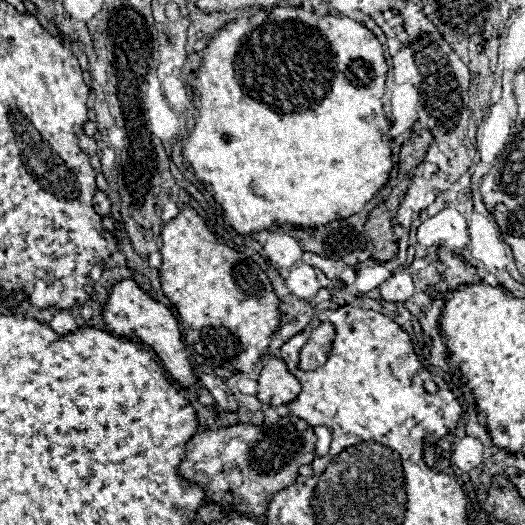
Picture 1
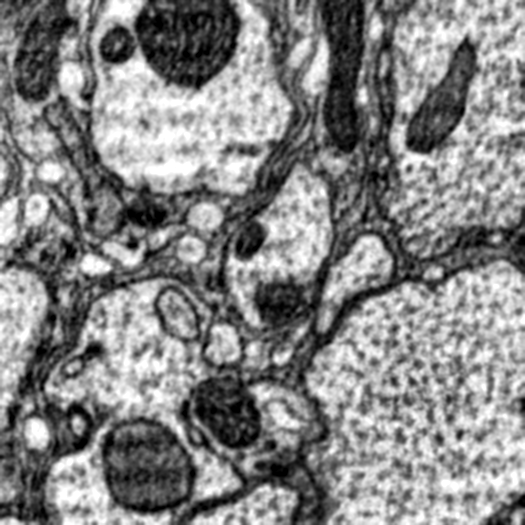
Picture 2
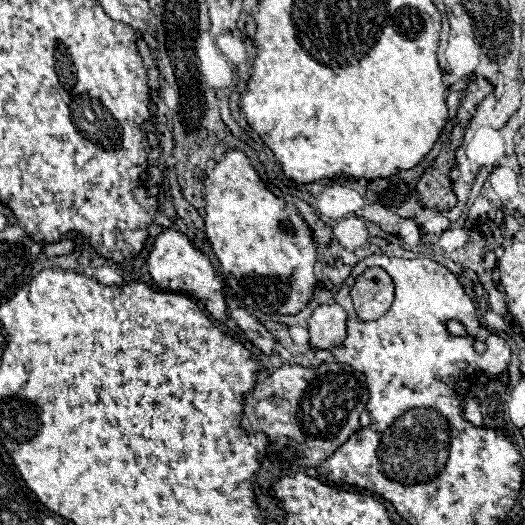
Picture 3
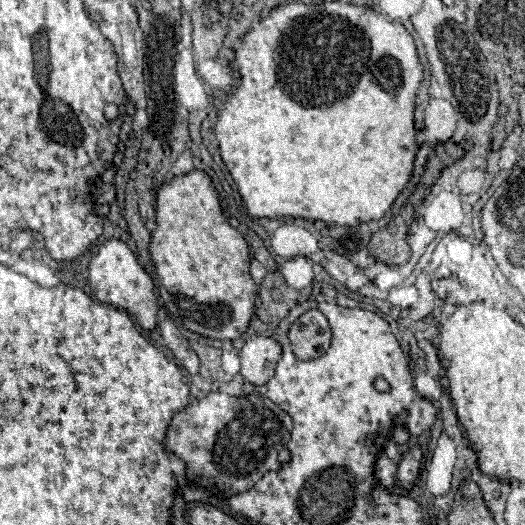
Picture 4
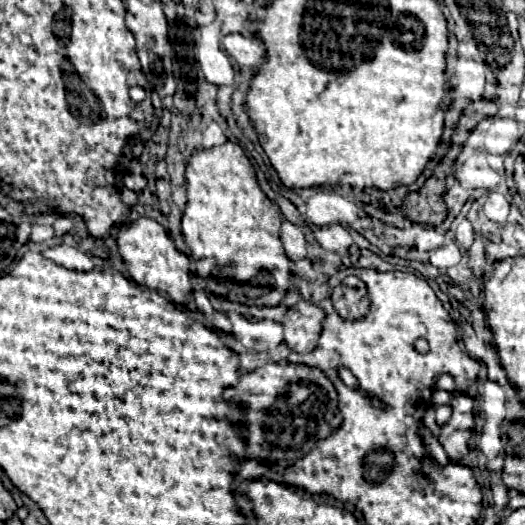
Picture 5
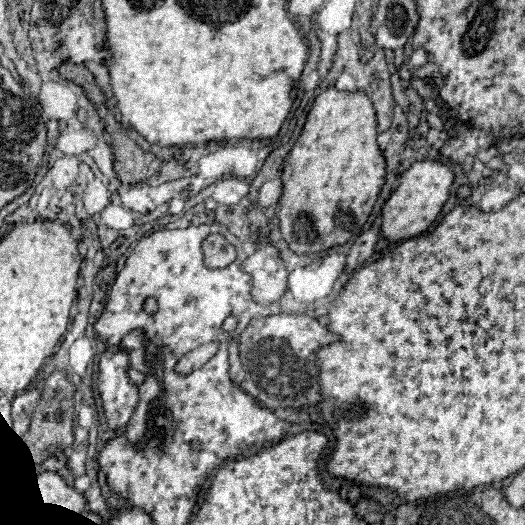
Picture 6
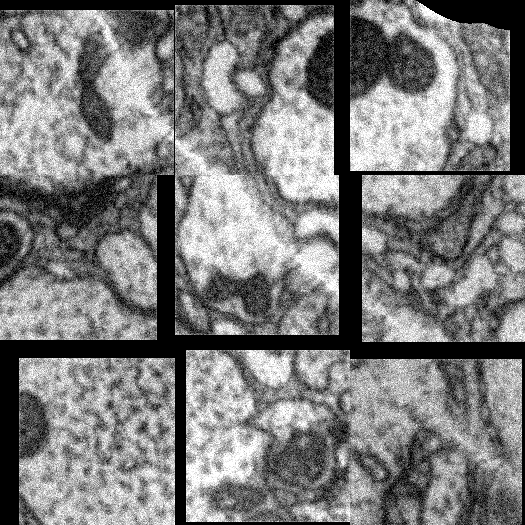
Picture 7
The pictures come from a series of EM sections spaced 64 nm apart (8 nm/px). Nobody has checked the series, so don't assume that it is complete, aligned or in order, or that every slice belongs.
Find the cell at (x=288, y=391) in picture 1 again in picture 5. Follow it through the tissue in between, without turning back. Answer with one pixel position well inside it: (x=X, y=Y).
(x=303, y=324)

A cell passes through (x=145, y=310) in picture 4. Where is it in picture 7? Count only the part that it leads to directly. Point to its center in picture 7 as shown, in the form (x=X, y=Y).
(x=138, y=277)

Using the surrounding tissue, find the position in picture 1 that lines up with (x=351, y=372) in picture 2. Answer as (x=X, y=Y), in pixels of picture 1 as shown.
(x=151, y=413)

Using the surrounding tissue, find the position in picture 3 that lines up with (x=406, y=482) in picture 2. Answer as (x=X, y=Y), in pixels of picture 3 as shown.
(x=157, y=486)

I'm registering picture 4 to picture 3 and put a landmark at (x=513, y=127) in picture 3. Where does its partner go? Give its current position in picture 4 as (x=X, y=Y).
(x=474, y=198)

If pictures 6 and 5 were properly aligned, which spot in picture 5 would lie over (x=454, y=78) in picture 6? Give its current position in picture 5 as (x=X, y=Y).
(x=104, y=133)

